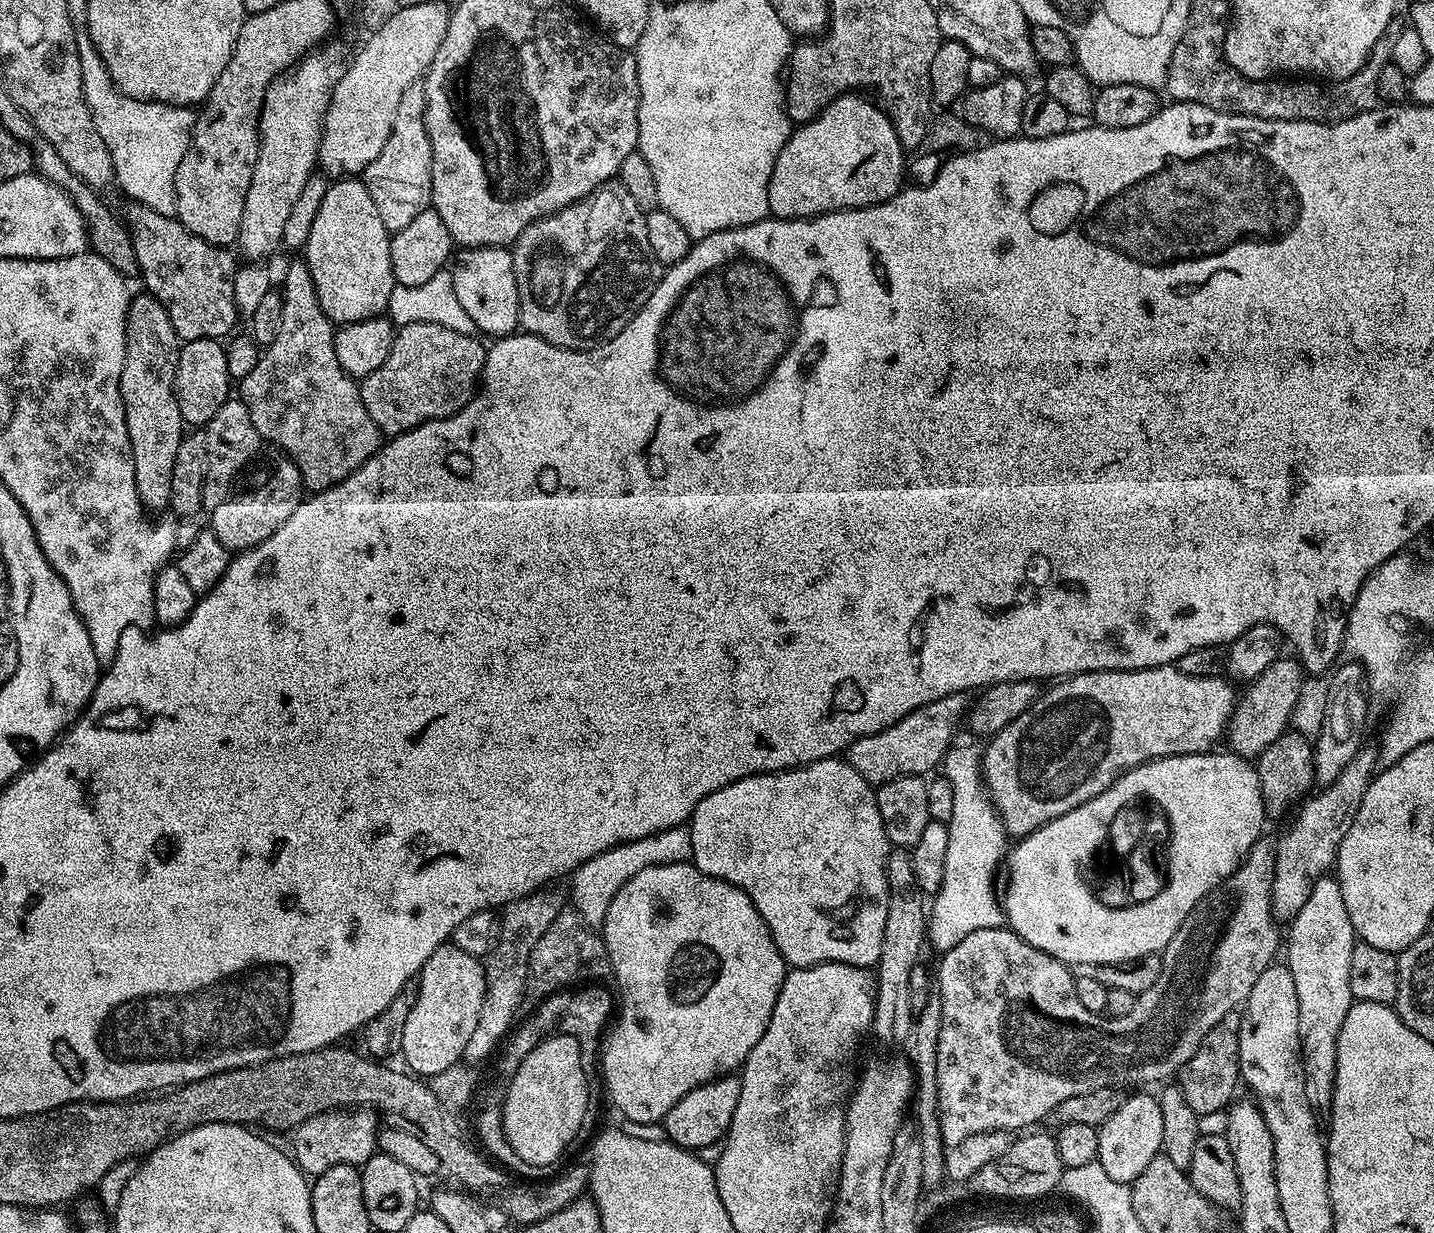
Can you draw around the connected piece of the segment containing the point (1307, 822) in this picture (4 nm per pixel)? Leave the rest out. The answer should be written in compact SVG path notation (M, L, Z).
M1365 746L1354 754L1350 766L1342 770L1336 781L1323 790L1309 795L1299 805L1300 813L1288 828L1288 833L1276 844L1276 869L1272 875L1272 911L1281 921L1291 921L1302 910L1302 902L1310 898L1314 882L1335 865L1338 846L1362 806L1362 798L1378 768L1378 752L1375 747Z

